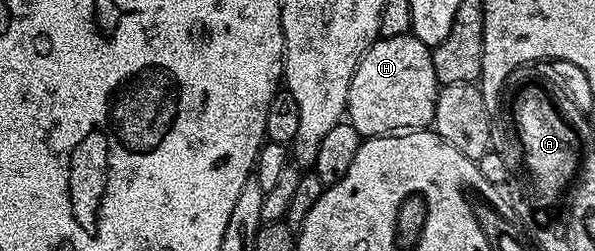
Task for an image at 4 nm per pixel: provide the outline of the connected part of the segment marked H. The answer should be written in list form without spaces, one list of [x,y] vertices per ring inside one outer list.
[[[402,34],[392,38],[378,37],[375,43],[361,56],[357,68],[353,72],[353,80],[349,84],[347,97],[346,121],[364,139],[390,134],[392,132],[406,132],[422,130],[430,127],[435,121],[435,105],[439,95],[439,81],[437,72],[433,72],[432,47],[417,40],[414,34]]]

